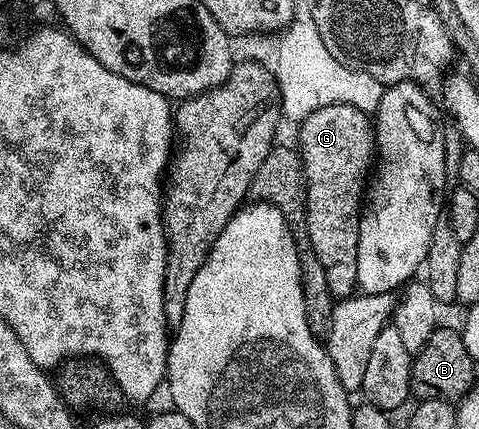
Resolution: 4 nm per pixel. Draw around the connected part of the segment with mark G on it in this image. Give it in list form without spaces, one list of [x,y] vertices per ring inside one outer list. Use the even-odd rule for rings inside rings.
[[[331,104],[314,110],[309,116],[299,121],[300,144],[298,151],[304,171],[304,203],[302,221],[308,231],[307,247],[318,254],[322,270],[326,270],[326,286],[330,286],[333,297],[347,298],[357,291],[358,285],[358,230],[362,201],[366,196],[366,181],[374,168],[376,151],[376,129],[374,120],[367,112],[349,104]]]

